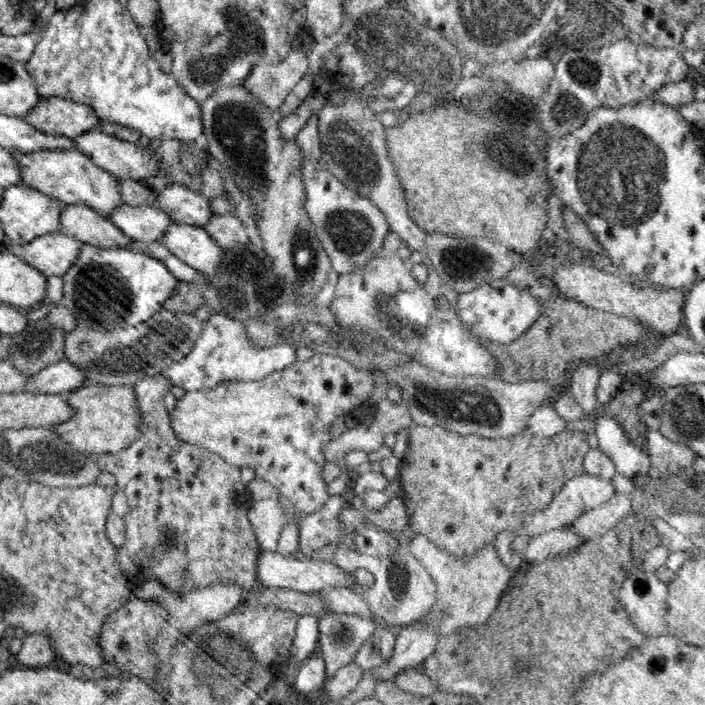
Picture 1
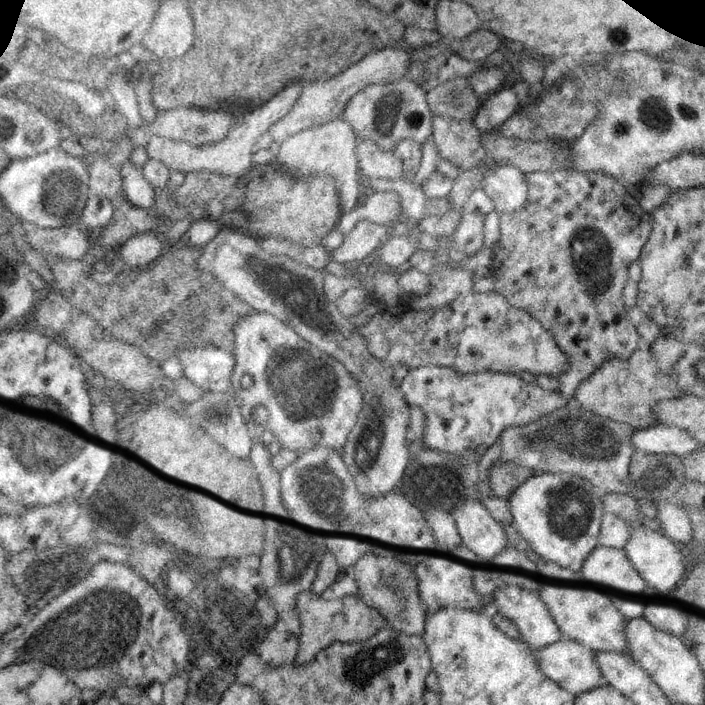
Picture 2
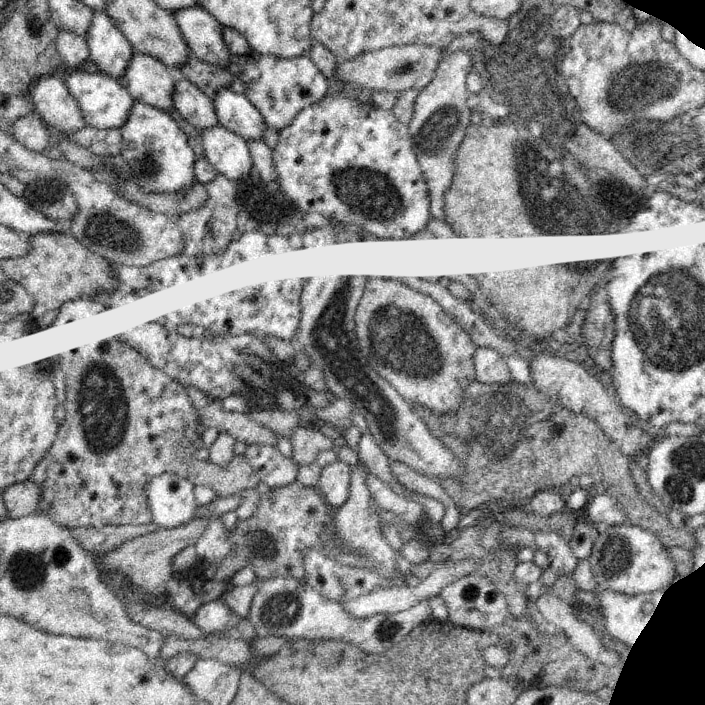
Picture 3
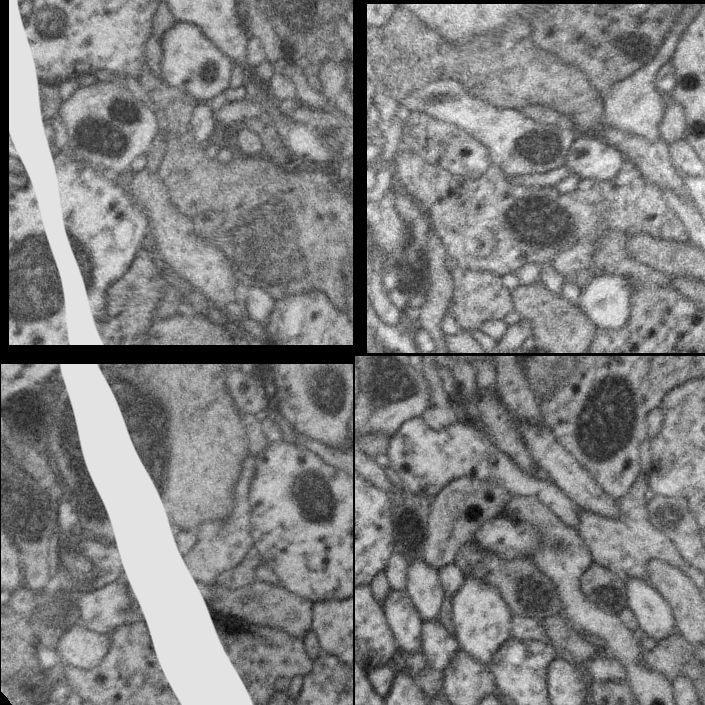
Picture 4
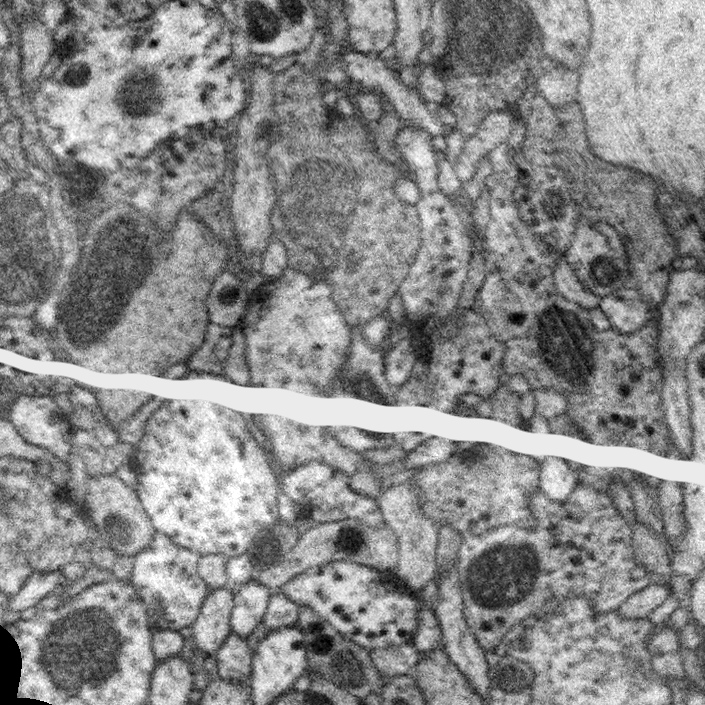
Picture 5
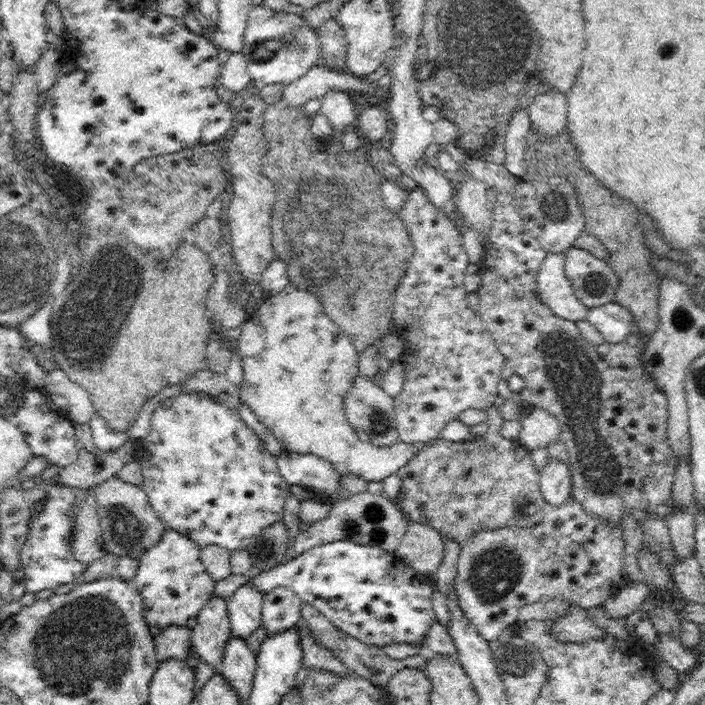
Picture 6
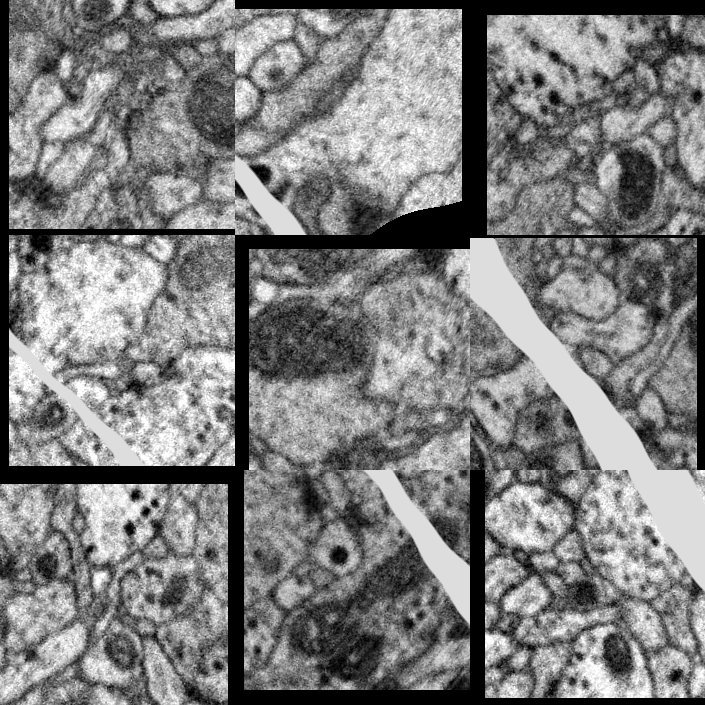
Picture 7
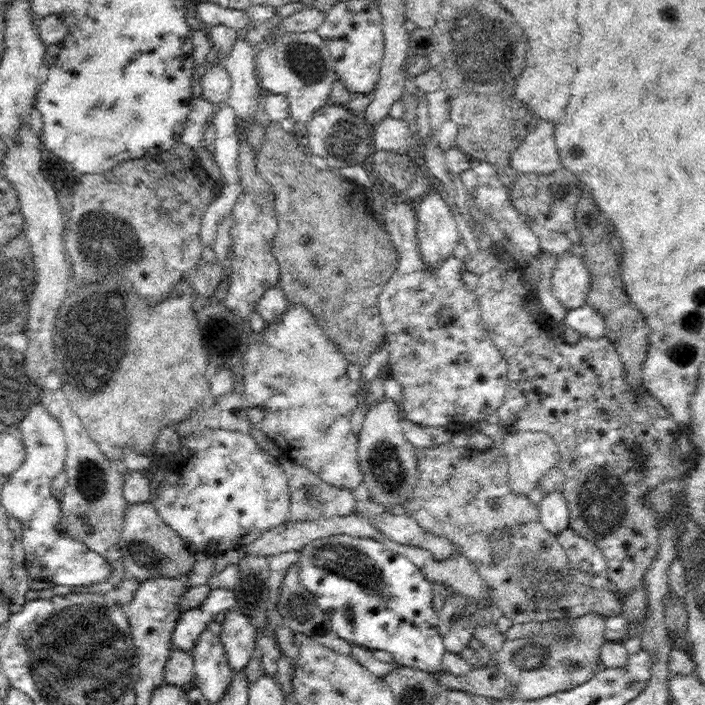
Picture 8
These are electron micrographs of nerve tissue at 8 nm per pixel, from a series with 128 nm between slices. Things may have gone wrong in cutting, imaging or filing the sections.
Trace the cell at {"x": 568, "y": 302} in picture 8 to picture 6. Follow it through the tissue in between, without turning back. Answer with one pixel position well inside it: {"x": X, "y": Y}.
{"x": 595, "y": 282}

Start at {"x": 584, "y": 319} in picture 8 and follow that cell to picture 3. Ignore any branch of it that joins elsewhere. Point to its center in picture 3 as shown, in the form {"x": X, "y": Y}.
{"x": 212, "y": 618}

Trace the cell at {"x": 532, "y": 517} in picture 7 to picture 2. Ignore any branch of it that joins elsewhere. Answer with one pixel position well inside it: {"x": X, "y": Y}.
{"x": 446, "y": 577}

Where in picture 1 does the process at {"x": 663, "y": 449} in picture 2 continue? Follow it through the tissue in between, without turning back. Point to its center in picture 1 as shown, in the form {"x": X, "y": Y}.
{"x": 60, "y": 379}

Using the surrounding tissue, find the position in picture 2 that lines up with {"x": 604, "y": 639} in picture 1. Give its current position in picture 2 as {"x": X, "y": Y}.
{"x": 210, "y": 2}

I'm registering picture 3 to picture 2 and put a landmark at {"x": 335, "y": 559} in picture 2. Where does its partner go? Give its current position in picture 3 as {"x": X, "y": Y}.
{"x": 398, "y": 127}

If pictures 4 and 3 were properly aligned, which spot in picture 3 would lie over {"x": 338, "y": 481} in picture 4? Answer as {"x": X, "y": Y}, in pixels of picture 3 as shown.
{"x": 339, "y": 212}

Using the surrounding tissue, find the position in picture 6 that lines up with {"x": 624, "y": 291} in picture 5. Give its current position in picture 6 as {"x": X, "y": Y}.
{"x": 621, "y": 305}

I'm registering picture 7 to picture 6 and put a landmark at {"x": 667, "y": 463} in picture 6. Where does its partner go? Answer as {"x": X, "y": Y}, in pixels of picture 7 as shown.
{"x": 370, "y": 681}

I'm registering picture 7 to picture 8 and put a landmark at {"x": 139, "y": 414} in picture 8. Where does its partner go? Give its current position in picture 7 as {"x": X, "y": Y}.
{"x": 690, "y": 405}

